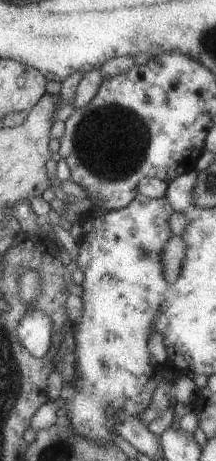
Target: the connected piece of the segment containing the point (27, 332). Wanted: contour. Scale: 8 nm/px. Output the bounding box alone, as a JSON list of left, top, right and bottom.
[17,309,52,358]

